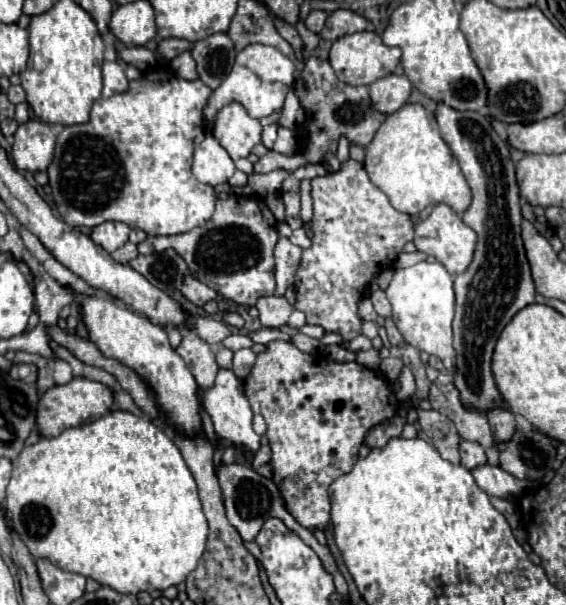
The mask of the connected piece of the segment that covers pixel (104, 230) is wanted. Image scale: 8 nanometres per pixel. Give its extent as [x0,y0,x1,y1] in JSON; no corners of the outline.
[90,222,130,252]

